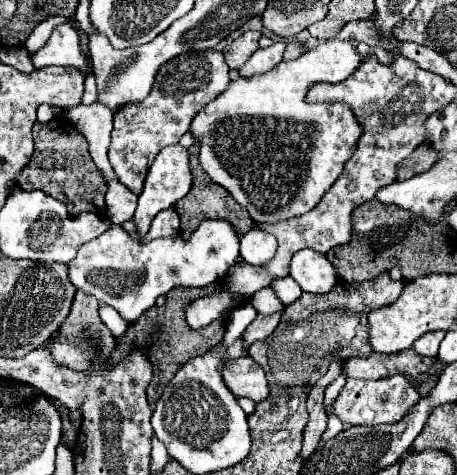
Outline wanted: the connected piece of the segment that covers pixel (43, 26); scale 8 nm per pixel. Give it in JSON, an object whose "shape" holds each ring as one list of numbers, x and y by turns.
{"shape":[[49,16,49,18,45,18,43,22,39,22,39,24,35,26,35,30,29,34,29,38,27,38,27,42,25,42,25,48,27,48,29,52,39,50,39,48,47,42,51,30,53,30,57,24,61,24,61,22,67,22,67,18,61,18,61,16]]}

